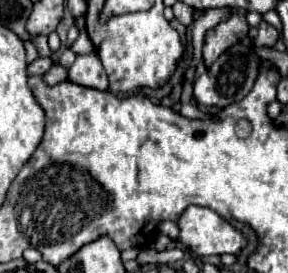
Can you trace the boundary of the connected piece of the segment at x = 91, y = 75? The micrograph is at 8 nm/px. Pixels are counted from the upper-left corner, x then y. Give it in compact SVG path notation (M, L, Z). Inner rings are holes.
M97 53L77 55L75 63L69 67L69 81L79 83L83 87L99 89L99 91L109 89L109 79L107 79L107 73Z

